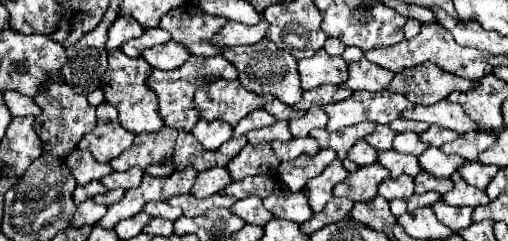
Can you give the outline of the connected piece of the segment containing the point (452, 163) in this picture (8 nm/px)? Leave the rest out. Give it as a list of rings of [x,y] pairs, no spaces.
[[[430,146],[418,160],[420,160],[420,166],[424,172],[428,172],[432,176],[440,176],[440,178],[452,176],[460,166],[466,164],[464,158],[448,156],[444,152],[440,152],[440,148],[434,148],[434,146]]]

